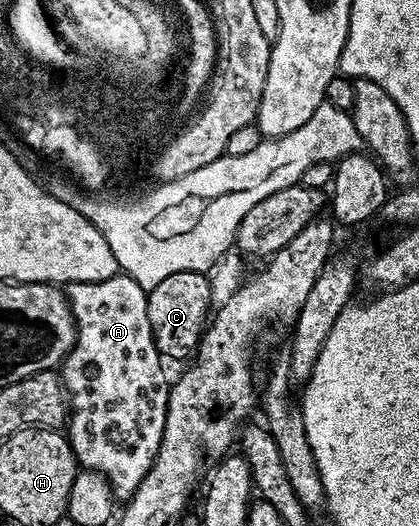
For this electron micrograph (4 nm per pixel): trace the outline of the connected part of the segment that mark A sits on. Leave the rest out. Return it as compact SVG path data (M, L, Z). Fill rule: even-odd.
M121 272L110 280L69 282L66 297L76 321L76 342L58 370L70 411L66 437L77 463L85 470L95 471L107 478L113 499L127 500L134 496L146 472L150 472L154 464L168 411L170 377L164 371L165 363L154 344L148 295L130 275Z

